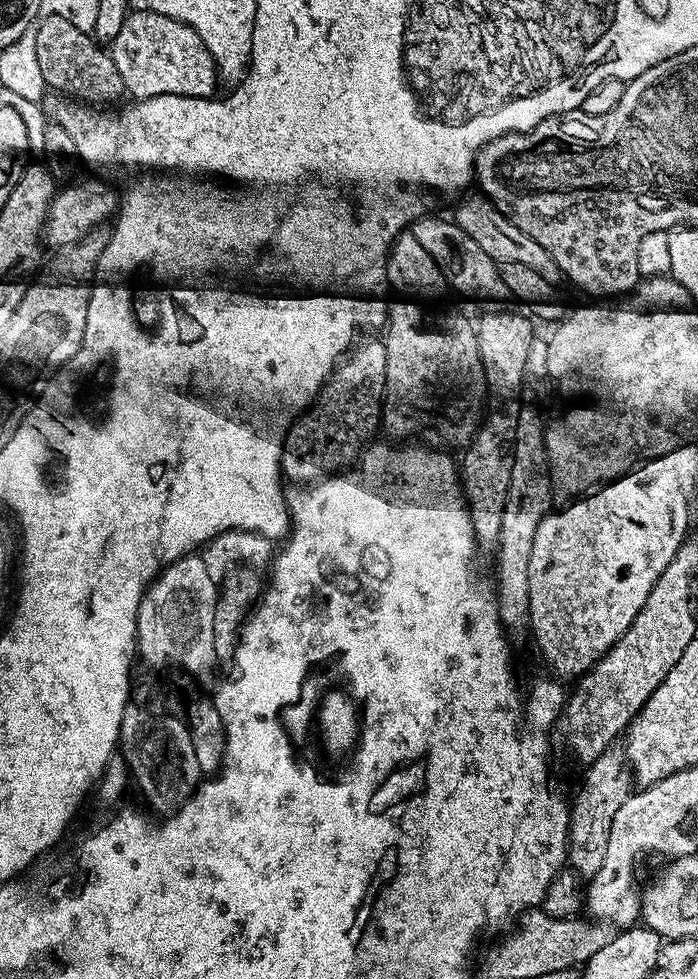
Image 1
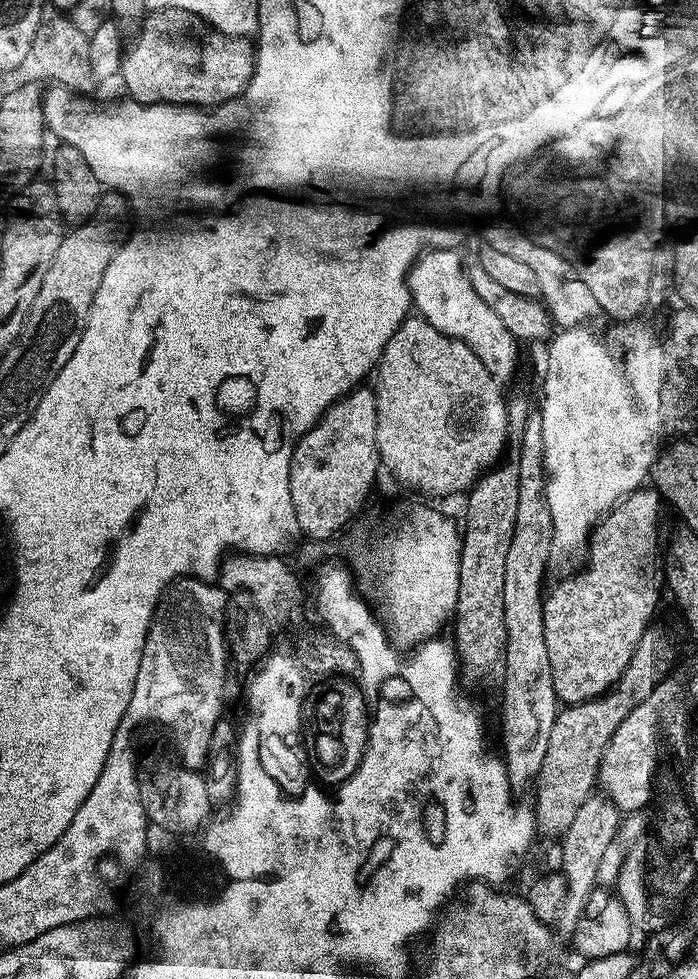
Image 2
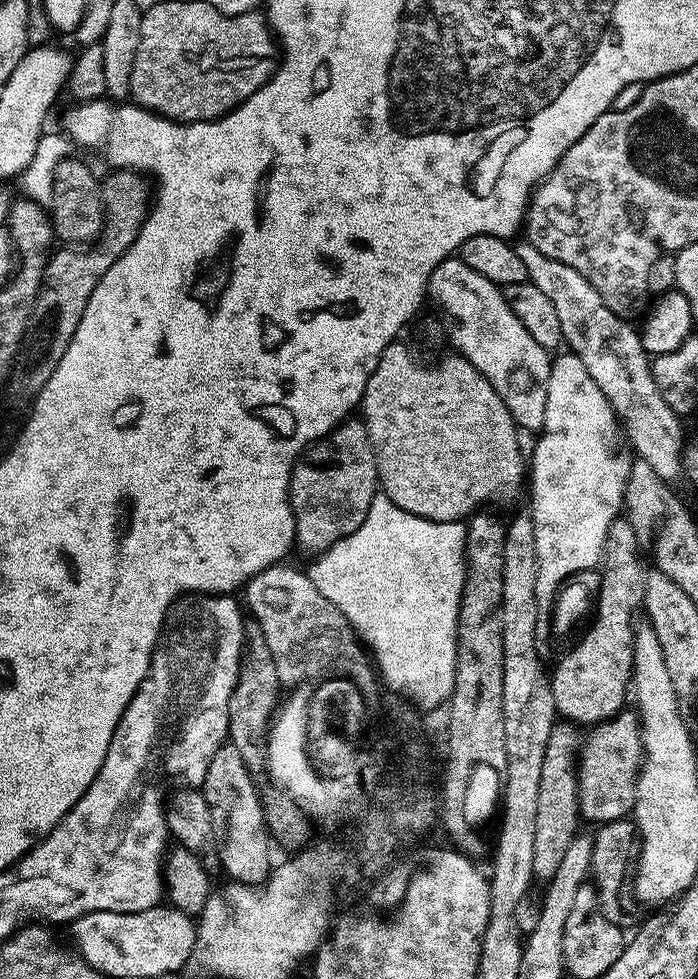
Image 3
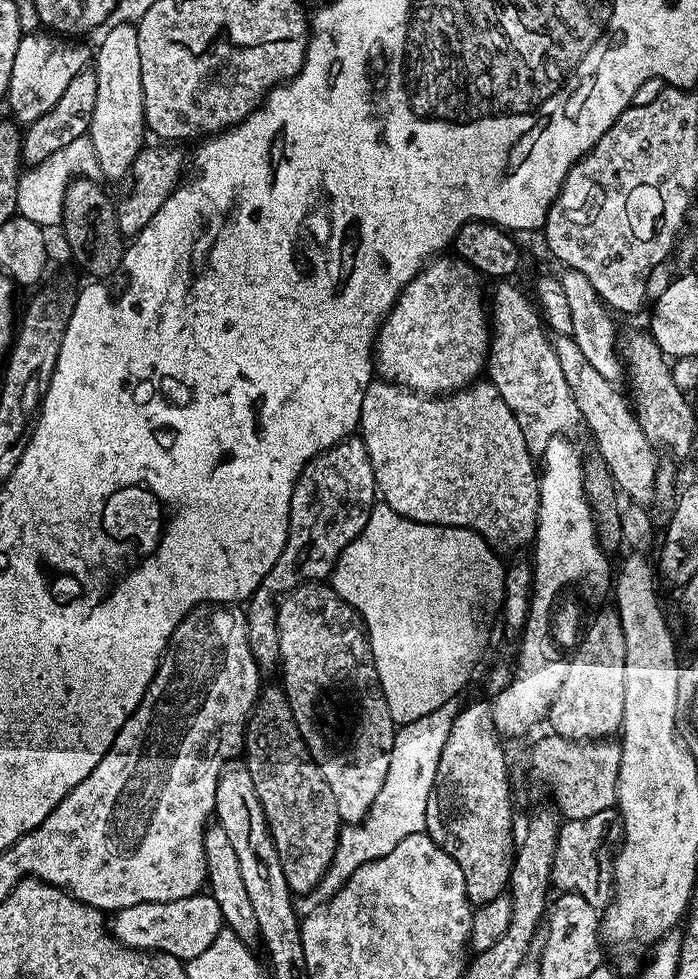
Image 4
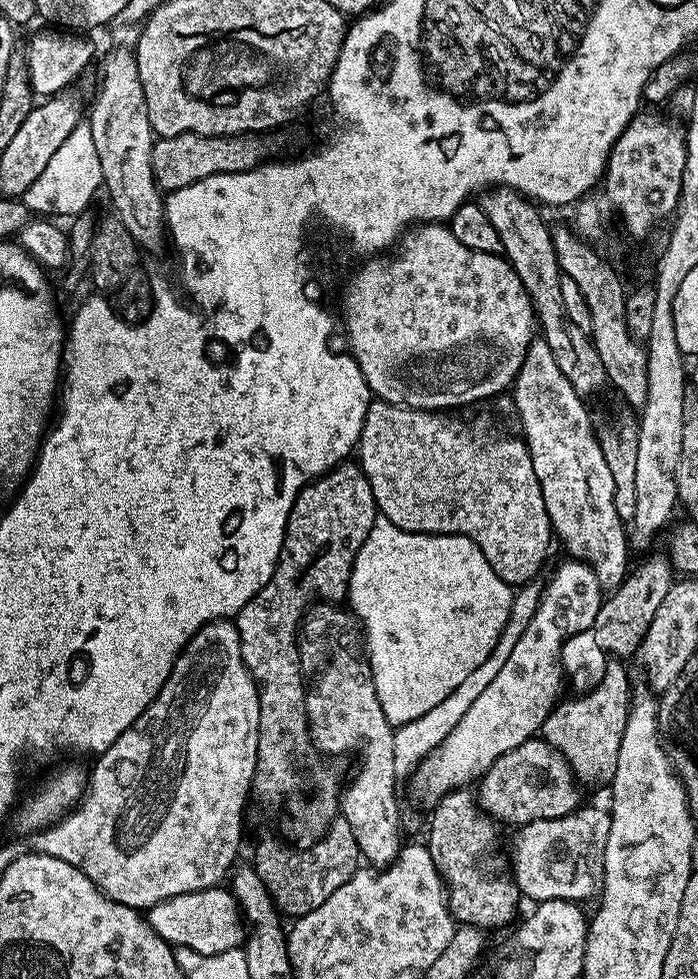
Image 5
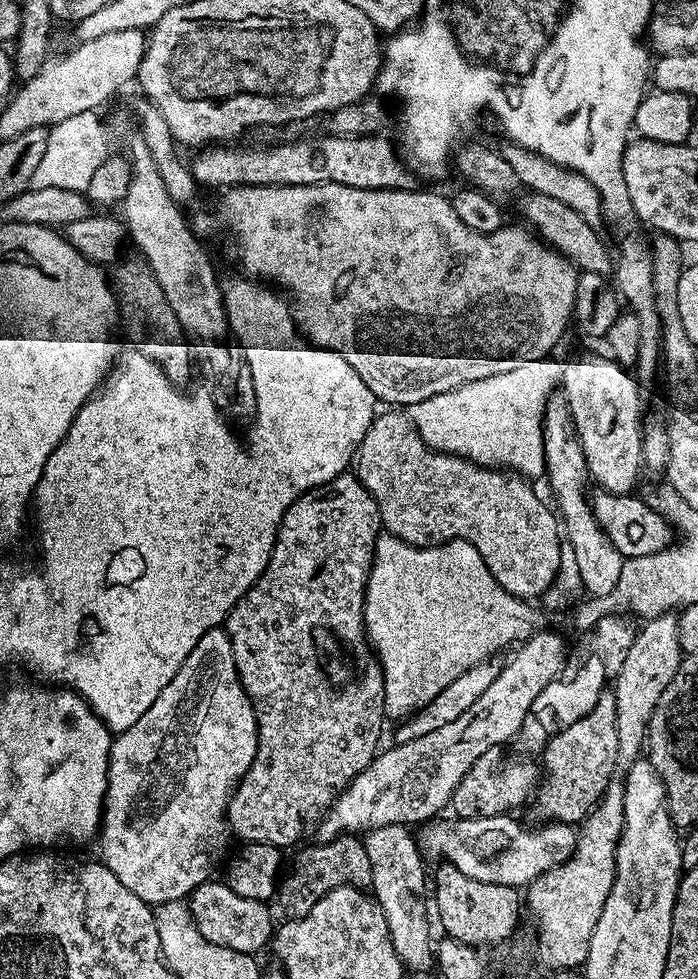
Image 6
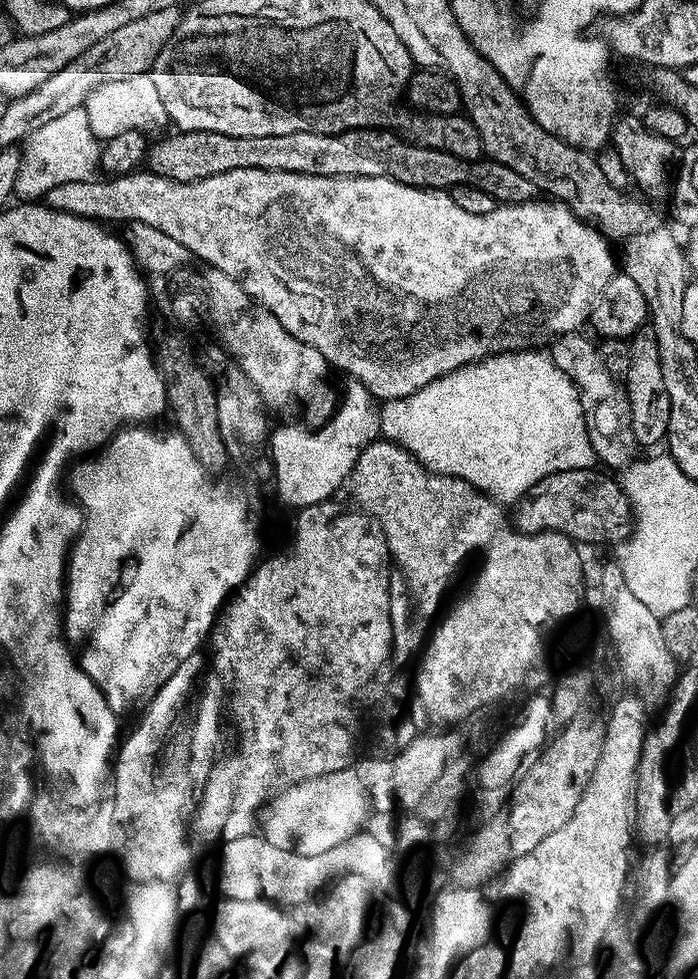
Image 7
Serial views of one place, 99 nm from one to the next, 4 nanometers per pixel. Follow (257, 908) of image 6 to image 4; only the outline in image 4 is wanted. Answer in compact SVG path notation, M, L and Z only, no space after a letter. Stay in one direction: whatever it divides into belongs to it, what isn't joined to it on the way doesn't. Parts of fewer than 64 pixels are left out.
M197 894L190 898L178 898L177 900L171 900L170 902L142 902L138 906L126 906L121 908L119 912L115 913L110 920L110 931L115 936L116 941L119 944L123 944L126 948L135 948L137 952L165 952L170 954L174 958L183 960L185 962L190 961L192 958L198 958L198 954L202 954L202 950L207 950L210 944L218 938L220 932L225 931L226 925L222 918L222 910L218 910L218 902L214 902L214 898L210 894Z

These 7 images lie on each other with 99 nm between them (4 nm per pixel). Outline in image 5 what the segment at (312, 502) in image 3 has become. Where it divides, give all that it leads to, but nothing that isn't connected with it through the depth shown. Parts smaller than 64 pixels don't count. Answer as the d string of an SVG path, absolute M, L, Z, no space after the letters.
M359 463L338 464L331 472L317 476L300 491L290 510L282 550L278 554L278 562L270 582L262 586L262 590L258 590L258 594L254 594L254 598L250 598L250 602L246 602L246 606L242 606L242 610L234 618L240 639L242 662L256 684L260 703L258 758L251 795L254 800L256 796L257 802L266 811L276 812L275 831L297 849L311 847L326 834L332 820L339 813L342 795L342 780L340 784L335 770L324 761L327 759L318 751L312 742L312 736L308 733L308 715L304 709L306 681L304 673L300 670L298 643L300 622L310 602L315 601L317 597L324 602L340 602L347 597L354 558L362 542L366 542L366 534L370 534L370 526L374 526L377 515L370 482L360 469Z

